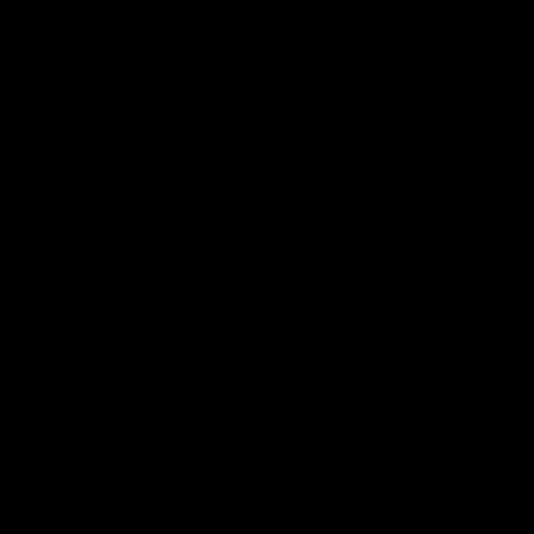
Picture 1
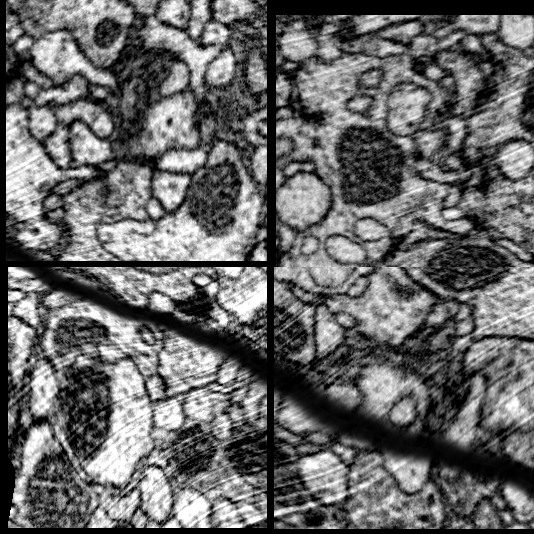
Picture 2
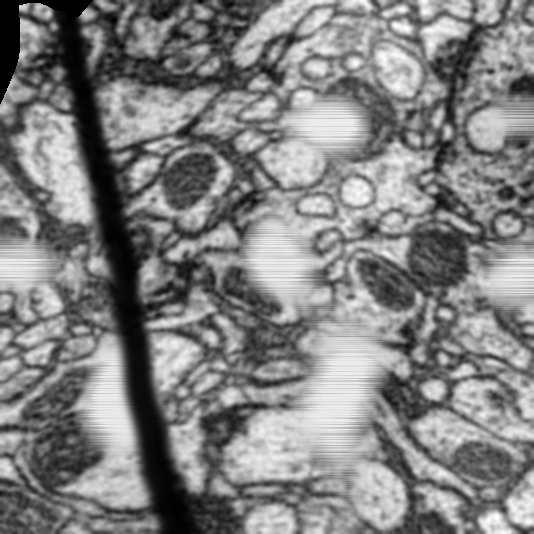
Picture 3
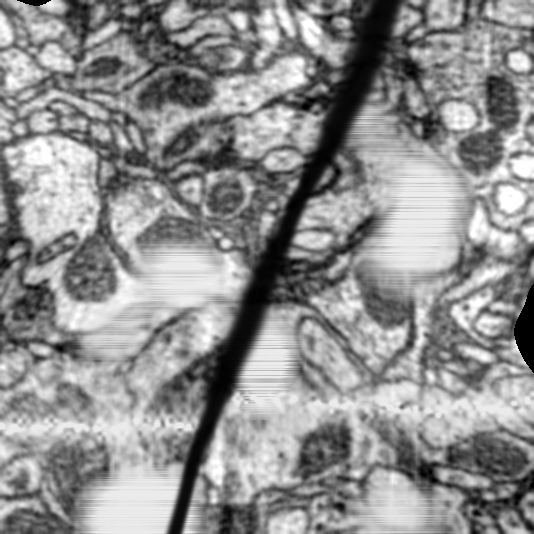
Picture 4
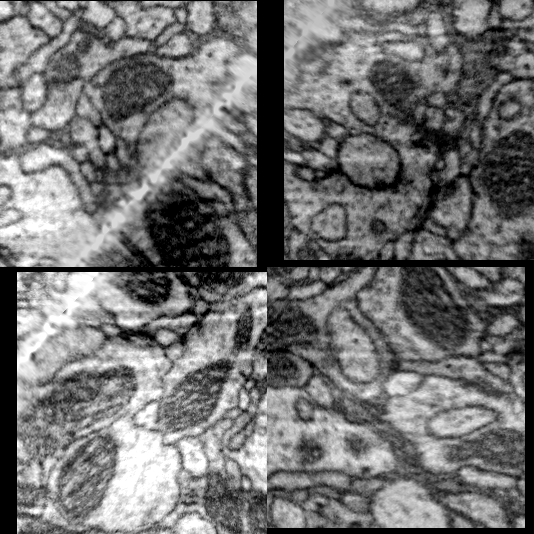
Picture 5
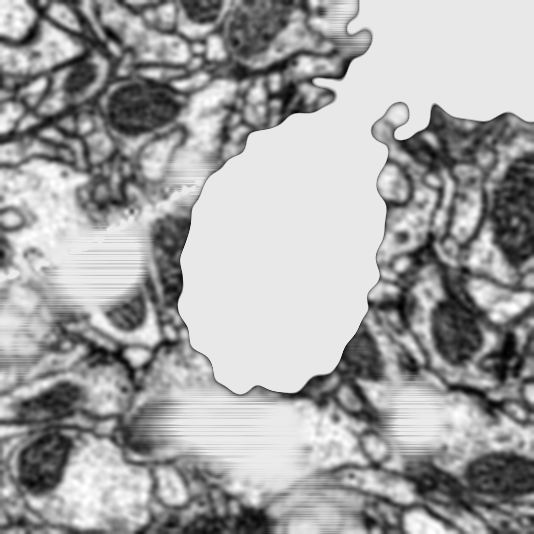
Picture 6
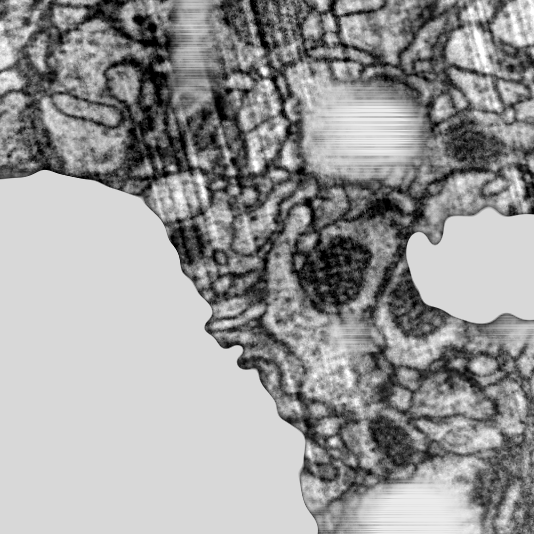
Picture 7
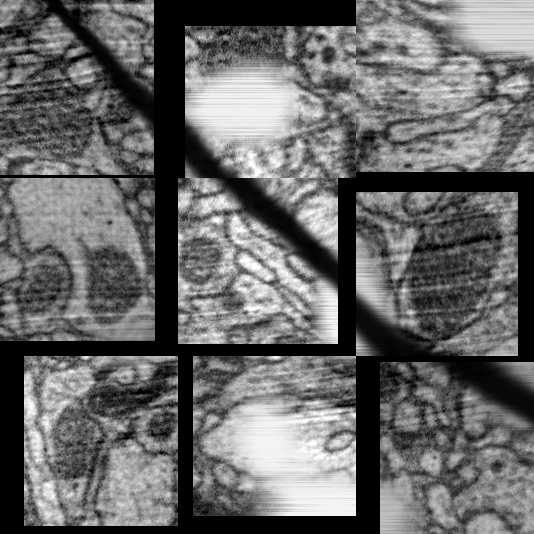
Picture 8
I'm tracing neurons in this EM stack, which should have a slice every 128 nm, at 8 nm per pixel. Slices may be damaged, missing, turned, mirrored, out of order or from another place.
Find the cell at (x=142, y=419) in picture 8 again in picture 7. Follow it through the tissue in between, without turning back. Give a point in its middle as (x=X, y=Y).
(x=348, y=375)

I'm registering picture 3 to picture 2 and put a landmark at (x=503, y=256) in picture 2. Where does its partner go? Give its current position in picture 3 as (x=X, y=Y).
(x=475, y=245)

